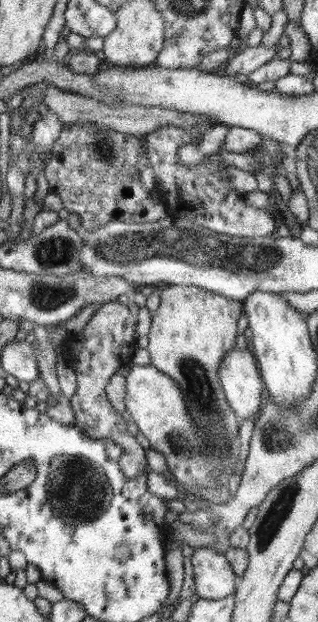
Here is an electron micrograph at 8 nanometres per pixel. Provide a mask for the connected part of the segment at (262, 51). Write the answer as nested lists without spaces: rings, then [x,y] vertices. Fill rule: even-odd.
[[[245,45],[239,53],[232,53],[228,62],[219,73],[233,78],[235,78],[237,73],[248,75],[250,72],[257,70],[263,64],[278,56],[276,45],[271,47],[263,45],[248,47]]]

